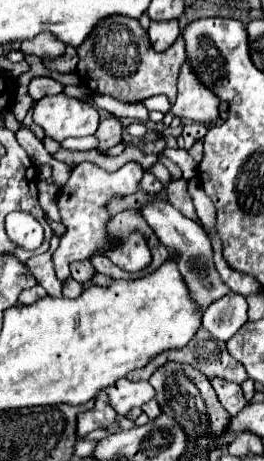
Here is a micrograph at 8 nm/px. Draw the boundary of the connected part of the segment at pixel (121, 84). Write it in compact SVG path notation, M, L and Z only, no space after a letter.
M114 16L98 22L96 30L92 30L92 36L88 36L86 42L82 42L76 50L80 56L78 76L92 92L110 94L120 102L142 102L150 96L164 94L168 96L170 104L174 104L176 80L180 66L186 62L182 38L178 38L168 50L156 52L152 50L148 34L138 20L128 16Z

